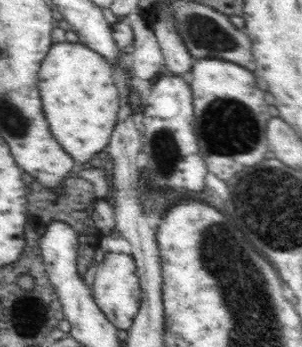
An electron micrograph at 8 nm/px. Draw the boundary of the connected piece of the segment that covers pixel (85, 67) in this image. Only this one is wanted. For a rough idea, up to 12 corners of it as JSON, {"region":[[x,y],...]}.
{"region":[[52,44],[38,87],[74,161],[105,150],[120,101],[112,67]]}

